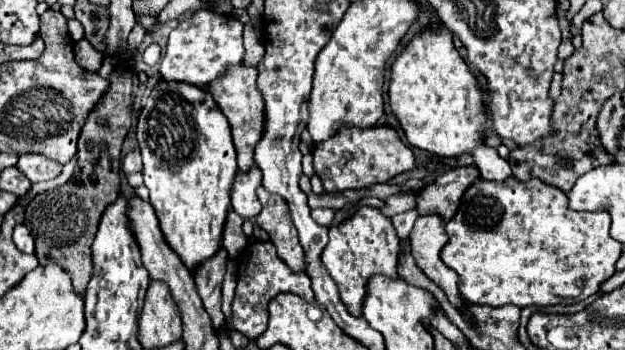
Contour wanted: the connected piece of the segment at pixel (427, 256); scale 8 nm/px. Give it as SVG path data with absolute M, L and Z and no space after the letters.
M435 214L419 216L411 234L411 254L417 262L417 266L457 304L463 308L463 302L459 298L459 284L457 284L457 272L453 272L449 266L445 266L439 258L441 248L447 244L447 232L443 220Z

